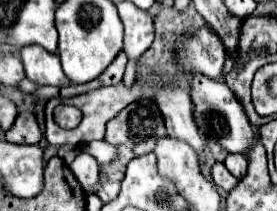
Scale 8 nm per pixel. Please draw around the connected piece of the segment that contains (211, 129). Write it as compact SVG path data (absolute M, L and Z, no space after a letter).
M192 74L192 90L190 90L190 98L194 104L194 118L198 124L198 130L218 142L226 152L236 152L236 154L248 154L248 146L252 146L252 142L258 142L256 132L252 130L252 124L248 122L240 102L236 100L236 96L232 94L232 90L218 80L212 80L204 74Z

